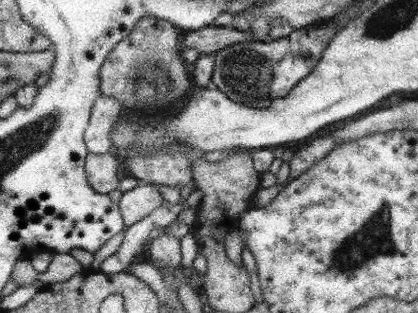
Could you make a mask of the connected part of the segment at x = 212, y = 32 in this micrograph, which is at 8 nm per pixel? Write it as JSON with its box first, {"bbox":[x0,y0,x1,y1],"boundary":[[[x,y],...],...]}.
{"bbox":[182,25,255,55],"boundary":[[[214,25],[198,31],[186,31],[184,34],[186,34],[186,36],[182,38],[183,49],[197,50],[200,55],[214,55],[220,50],[223,50],[226,47],[234,45],[238,42],[255,40],[252,33],[248,34],[246,32],[239,32],[237,29],[232,27],[217,27]]]}

